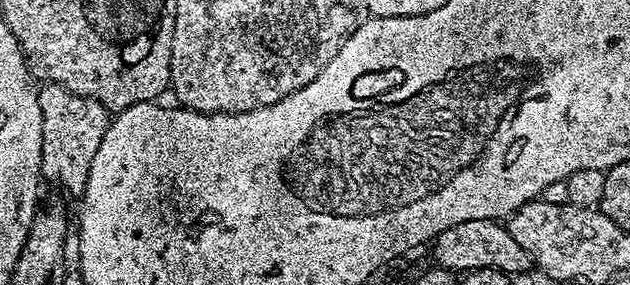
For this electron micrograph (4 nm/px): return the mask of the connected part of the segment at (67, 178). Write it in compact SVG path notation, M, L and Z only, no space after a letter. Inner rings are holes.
M44 83L38 89L41 106L41 158L42 179L59 188L64 188L75 198L82 197L85 182L89 178L89 166L93 166L93 154L105 138L105 130L111 125L113 116L101 102L88 96L73 94L60 84Z

